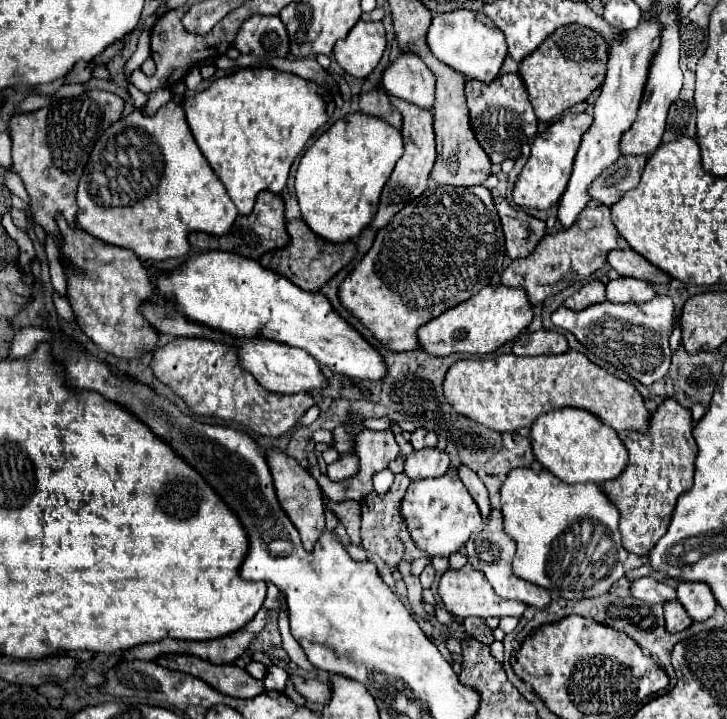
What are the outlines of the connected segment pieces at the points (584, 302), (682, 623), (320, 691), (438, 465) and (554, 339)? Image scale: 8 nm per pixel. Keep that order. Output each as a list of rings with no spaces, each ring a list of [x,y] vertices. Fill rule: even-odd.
[[[594,279],[590,283],[586,283],[580,291],[576,291],[570,299],[566,299],[564,305],[572,311],[582,311],[582,309],[602,303],[602,301],[606,301],[606,287],[602,281]]]
[[[668,601],[664,603],[664,617],[666,617],[666,631],[668,633],[678,633],[684,631],[686,627],[692,625],[690,615],[684,611],[680,601]]]
[[[292,677],[292,683],[296,687],[296,691],[306,699],[306,701],[312,701],[312,703],[328,703],[330,699],[330,685],[328,683],[322,683],[318,679],[300,679],[300,677]]]
[[[424,449],[424,451],[414,451],[412,455],[406,457],[404,463],[404,473],[410,477],[410,481],[426,479],[426,477],[440,477],[448,471],[450,459],[444,451],[438,449]]]
[[[540,329],[536,333],[528,333],[524,331],[522,335],[518,335],[518,339],[514,341],[512,351],[516,355],[550,355],[550,353],[566,353],[568,351],[568,341],[562,333],[558,331],[546,331]]]

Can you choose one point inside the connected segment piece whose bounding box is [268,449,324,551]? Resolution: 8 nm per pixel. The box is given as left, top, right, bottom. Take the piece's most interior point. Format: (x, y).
(300, 497)

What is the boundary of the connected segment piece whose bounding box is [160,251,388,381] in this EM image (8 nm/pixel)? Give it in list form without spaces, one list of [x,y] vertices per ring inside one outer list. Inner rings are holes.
[[[228,251],[198,253],[186,265],[174,269],[168,279],[160,279],[160,291],[172,295],[184,315],[206,327],[238,337],[260,335],[262,331],[268,339],[304,349],[320,365],[346,377],[366,381],[382,381],[386,377],[384,357],[334,311],[322,293],[302,291],[284,275],[272,273],[248,257]]]

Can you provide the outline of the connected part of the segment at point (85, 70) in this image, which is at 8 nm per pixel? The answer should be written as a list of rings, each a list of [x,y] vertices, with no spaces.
[[[80,61],[68,71],[68,75],[64,79],[66,79],[66,83],[86,83],[86,81],[90,81],[90,77],[92,77],[92,63]]]

